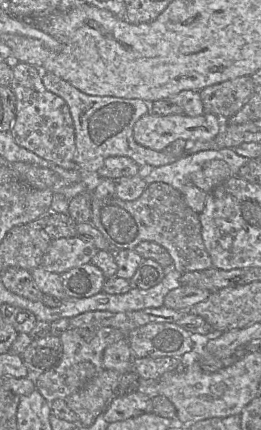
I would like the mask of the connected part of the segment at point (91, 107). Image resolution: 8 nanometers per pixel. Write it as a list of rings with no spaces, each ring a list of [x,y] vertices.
[[[42,72],[45,88],[61,97],[67,104],[75,134],[76,167],[82,172],[97,173],[104,161],[113,156],[125,156],[141,166],[158,167],[172,163],[176,157],[164,151],[155,151],[139,145],[133,137],[133,127],[138,119],[149,112],[148,103],[141,99],[127,99],[110,96],[87,95],[67,81],[50,72]]]

